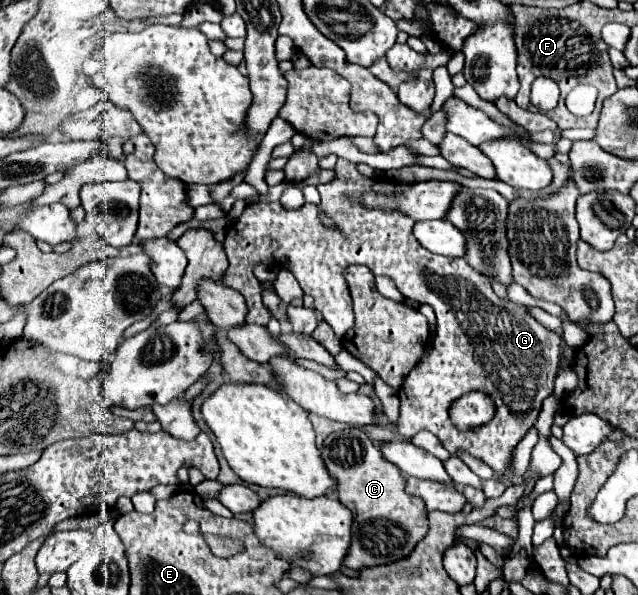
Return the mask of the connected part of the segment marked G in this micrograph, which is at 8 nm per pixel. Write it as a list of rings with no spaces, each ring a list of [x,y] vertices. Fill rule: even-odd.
[[[339,158],[335,162],[335,178],[329,184],[317,187],[321,195],[321,206],[301,206],[297,210],[285,210],[281,202],[255,202],[245,208],[241,218],[231,226],[231,230],[225,236],[223,248],[229,260],[229,268],[223,276],[223,284],[237,290],[245,302],[249,304],[249,324],[261,324],[267,326],[271,320],[269,310],[261,302],[261,284],[253,274],[253,268],[259,262],[277,262],[285,256],[289,262],[289,270],[297,278],[299,286],[305,294],[311,294],[315,298],[315,310],[319,310],[325,318],[325,322],[333,328],[333,332],[343,338],[343,334],[353,326],[353,304],[351,296],[343,278],[343,270],[349,264],[363,264],[367,266],[375,276],[389,276],[395,280],[397,288],[407,300],[429,304],[437,314],[437,336],[433,340],[429,354],[421,358],[421,362],[409,372],[405,378],[405,384],[401,386],[401,416],[397,420],[397,432],[411,440],[417,432],[427,430],[439,438],[439,442],[455,454],[457,450],[467,450],[473,456],[481,458],[485,464],[489,464],[495,472],[507,474],[507,478],[515,484],[523,482],[523,476],[515,476],[511,472],[511,460],[513,450],[519,444],[519,440],[535,426],[537,416],[541,412],[543,400],[553,392],[553,382],[559,368],[559,352],[561,352],[561,336],[553,330],[547,330],[541,326],[525,306],[519,306],[511,300],[499,300],[499,296],[493,292],[489,280],[473,270],[465,258],[447,258],[437,256],[429,250],[425,250],[417,238],[413,236],[413,218],[409,218],[403,212],[389,212],[379,208],[363,208],[361,195],[373,190],[381,193],[396,193],[400,189],[391,183],[383,183],[377,178],[367,178],[357,170],[357,164]],[[319,212],[325,212],[333,222],[337,224],[337,230],[325,228],[319,222]],[[481,390],[489,396],[493,396],[497,404],[495,418],[487,424],[457,432],[455,424],[449,418],[451,404],[465,392]]]

